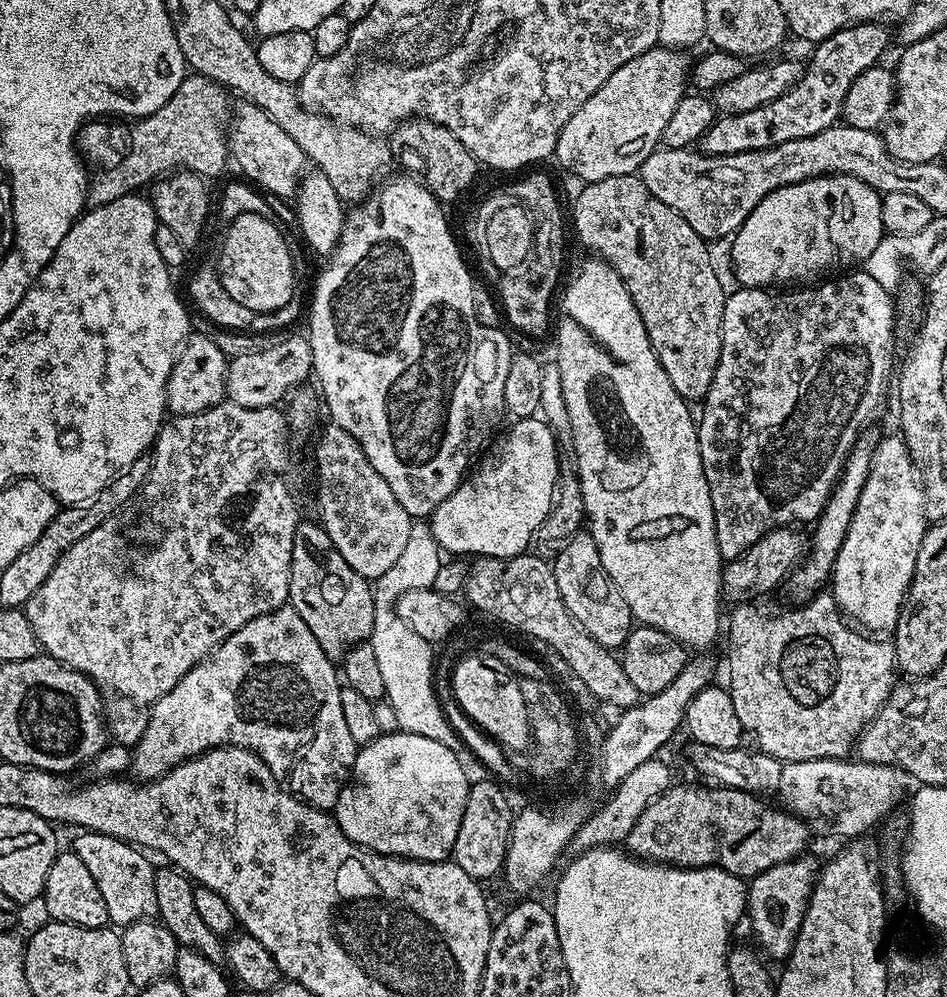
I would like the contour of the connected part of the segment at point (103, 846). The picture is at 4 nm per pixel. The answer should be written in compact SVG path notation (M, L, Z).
M81 831L79 835L70 844L71 851L82 858L86 870L90 870L94 882L98 882L98 890L102 890L102 902L106 902L109 921L116 926L127 926L155 917L158 910L158 897L154 895L156 868L147 860L149 857L139 847L113 836L86 831Z

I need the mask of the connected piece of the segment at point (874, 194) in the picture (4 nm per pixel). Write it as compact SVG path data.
M819 176L813 180L803 180L797 184L790 186L782 186L778 190L774 190L766 198L762 198L762 202L758 202L758 206L754 206L752 213L746 218L746 222L731 237L732 243L732 264L736 267L736 284L745 288L762 288L771 289L772 284L784 284L780 286L804 286L809 282L816 282L821 279L823 272L832 272L835 268L844 268L840 270L848 270L853 266L863 265L864 260L868 259L870 254L877 249L880 239L885 236L884 223L882 222L882 196L875 188L866 186L866 182L862 182L853 176Z

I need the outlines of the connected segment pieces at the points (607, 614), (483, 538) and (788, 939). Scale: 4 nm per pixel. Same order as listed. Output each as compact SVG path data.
M584 530L569 537L555 553L552 568L562 602L578 627L604 648L623 649L634 627L632 611L606 574L594 538Z
M543 418L516 420L506 428L487 445L488 456L479 457L480 465L478 460L475 467L460 481L454 494L450 494L450 498L446 498L446 502L442 502L442 506L438 506L438 510L431 514L432 533L445 553L457 552L457 557L464 558L469 552L472 558L493 556L506 560L522 555L529 551L528 543L537 539L544 520L551 512L562 467L560 452L556 449L557 433Z
M797 858L782 862L762 874L751 877L748 884L746 924L752 927L757 940L755 943L769 961L787 961L798 930L802 926L802 918L806 914L806 906L812 896L812 888L816 885L818 875L818 864L804 859Z

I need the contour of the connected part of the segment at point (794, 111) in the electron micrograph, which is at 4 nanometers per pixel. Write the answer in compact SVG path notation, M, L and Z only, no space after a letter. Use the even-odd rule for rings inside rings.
M880 22L852 24L819 41L807 61L802 78L782 98L746 114L720 116L698 142L706 156L742 154L766 150L794 138L822 134L841 119L850 86L866 70L881 63L880 55L888 48L888 32Z

